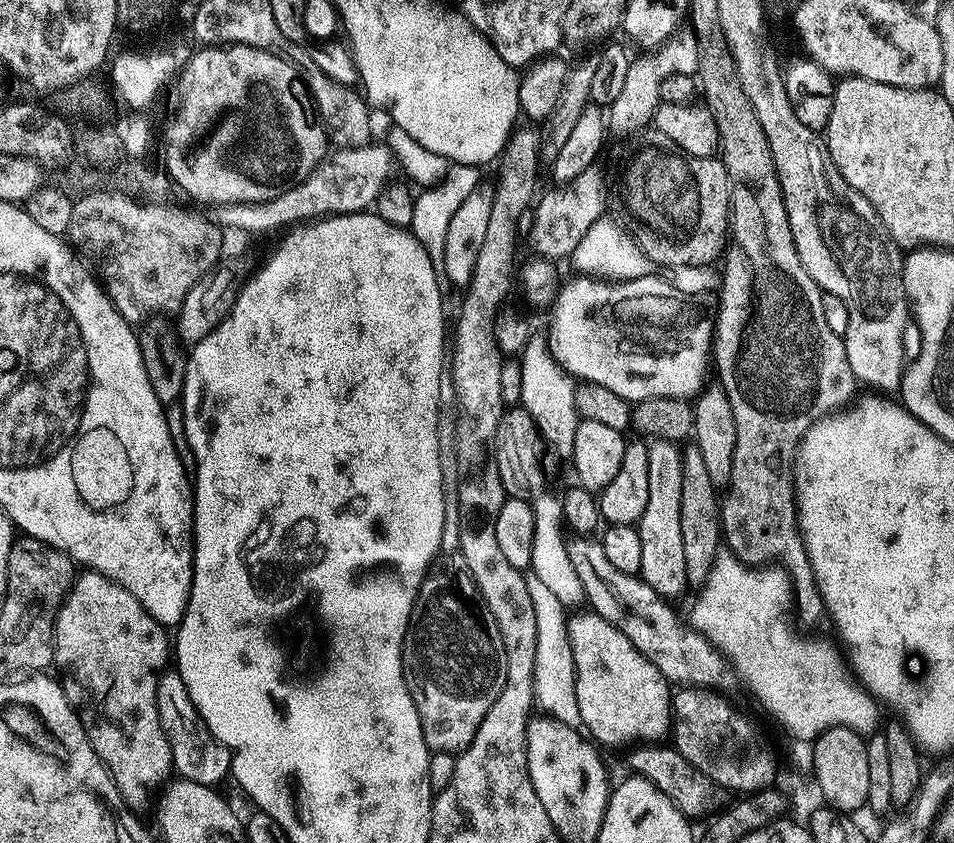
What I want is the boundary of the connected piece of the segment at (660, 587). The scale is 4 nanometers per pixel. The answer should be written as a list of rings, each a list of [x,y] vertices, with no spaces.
[[[658,440],[649,445],[648,453],[649,501],[636,526],[642,540],[640,577],[656,593],[675,600],[690,584],[682,543],[682,452],[673,441]]]

